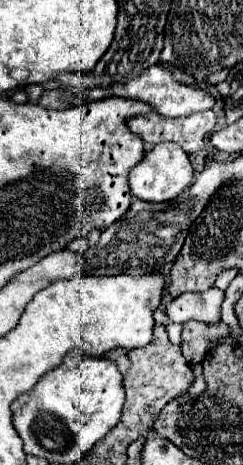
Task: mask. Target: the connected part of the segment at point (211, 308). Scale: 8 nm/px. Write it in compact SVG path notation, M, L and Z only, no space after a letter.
M211 288L207 292L185 292L177 296L169 306L165 306L165 314L171 322L219 322L219 310L223 302L223 292Z

